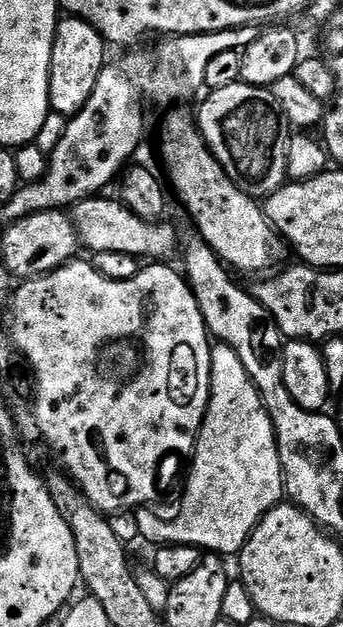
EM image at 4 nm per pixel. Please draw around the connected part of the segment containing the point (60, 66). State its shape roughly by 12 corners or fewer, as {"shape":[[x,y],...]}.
{"shape":[[60,18],[49,65],[52,111],[73,117],[105,66],[105,40]]}

